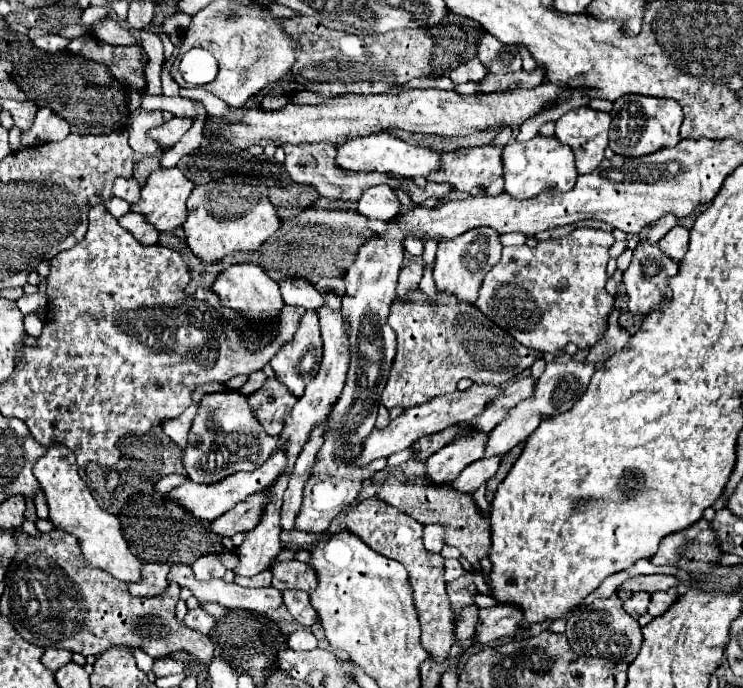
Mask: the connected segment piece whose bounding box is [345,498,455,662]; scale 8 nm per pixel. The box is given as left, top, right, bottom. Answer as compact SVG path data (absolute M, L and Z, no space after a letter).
M367 498L359 504L351 506L345 514L347 530L355 536L359 536L369 548L375 552L393 558L401 562L409 572L409 586L413 590L415 598L415 610L421 622L421 642L423 648L431 654L433 660L441 662L447 658L449 648L455 640L453 634L453 612L449 606L449 598L445 592L445 558L441 554L429 552L423 546L423 524L415 522L415 518L395 510L387 502L381 502L379 498Z

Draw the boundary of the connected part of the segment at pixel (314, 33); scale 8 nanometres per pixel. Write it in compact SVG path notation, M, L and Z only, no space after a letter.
M297 16L291 20L285 20L285 30L299 38L301 50L297 52L297 62L293 66L293 76L297 82L305 84L307 90L319 92L319 94L383 94L395 84L405 84L411 78L421 78L421 76L439 76L439 72L433 72L429 62L431 62L431 52L433 52L433 42L427 32L421 28L413 30L391 30L385 34L351 34L343 30L331 30L325 28L317 18L309 16Z

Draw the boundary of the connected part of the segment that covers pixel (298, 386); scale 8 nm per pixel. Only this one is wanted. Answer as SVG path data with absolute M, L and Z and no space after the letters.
M307 310L301 318L299 330L291 342L287 342L269 362L275 370L275 378L285 384L291 394L303 396L307 382L315 378L321 358L321 332L315 310Z

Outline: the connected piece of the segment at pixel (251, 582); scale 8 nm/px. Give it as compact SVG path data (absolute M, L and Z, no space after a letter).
M261 572L257 576L251 576L251 578L241 578L241 576L235 576L235 582L241 584L241 586L271 586L271 572Z

